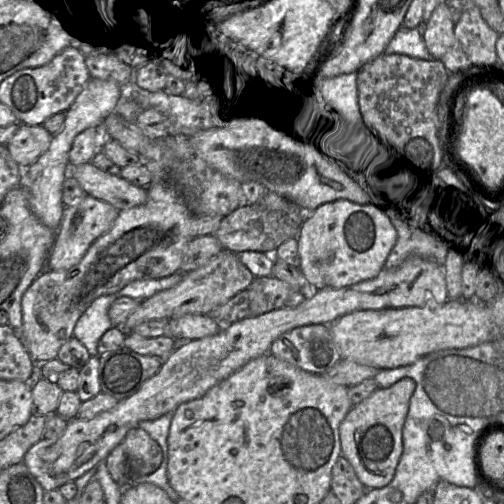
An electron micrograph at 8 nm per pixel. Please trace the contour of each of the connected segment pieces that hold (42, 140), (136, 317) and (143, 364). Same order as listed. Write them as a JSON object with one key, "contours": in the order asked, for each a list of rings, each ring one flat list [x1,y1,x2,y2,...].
{"contours":[[[20,124,6,147,15,162,23,169,48,149,52,137,42,125]],[[222,249,206,264,183,274,181,281,172,288,162,290,140,302,139,306,127,317,120,327,125,333,131,332,134,327,153,319,171,319,187,314,209,315,216,307,226,303,238,292,247,289,254,279,250,270,239,260,237,253]],[[127,347,99,355,98,379,101,392,125,399,154,376,166,358,141,355]]]}

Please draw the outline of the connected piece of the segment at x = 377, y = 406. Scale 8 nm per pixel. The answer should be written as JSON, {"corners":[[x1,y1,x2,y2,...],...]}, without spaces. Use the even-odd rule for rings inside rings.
{"corners":[[403,378,386,389,378,388,352,407,340,425,342,456,350,462,367,489,383,488,395,476,403,453,403,427,415,388,411,378]]}

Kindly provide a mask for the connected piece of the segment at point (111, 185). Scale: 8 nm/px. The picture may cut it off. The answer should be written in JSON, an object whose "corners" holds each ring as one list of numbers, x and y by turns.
{"corners":[[68,162,68,176,77,180,86,195,105,201,118,211,141,205,147,200,146,187,99,170,90,162,79,165]]}

